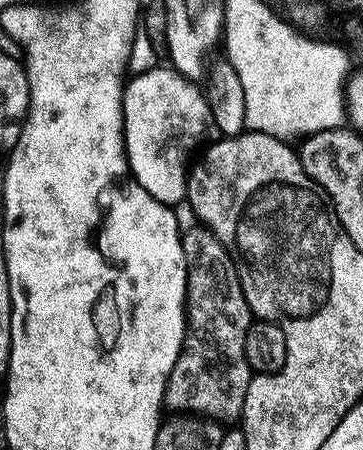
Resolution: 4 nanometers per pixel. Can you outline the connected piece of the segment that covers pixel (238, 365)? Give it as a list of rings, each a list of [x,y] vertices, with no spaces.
[[[197,224],[185,232],[181,247],[189,273],[185,289],[185,344],[175,360],[175,368],[169,373],[165,406],[173,412],[188,412],[222,424],[233,424],[243,412],[251,377],[245,355],[251,315],[241,291],[241,277],[225,245],[204,226]]]

